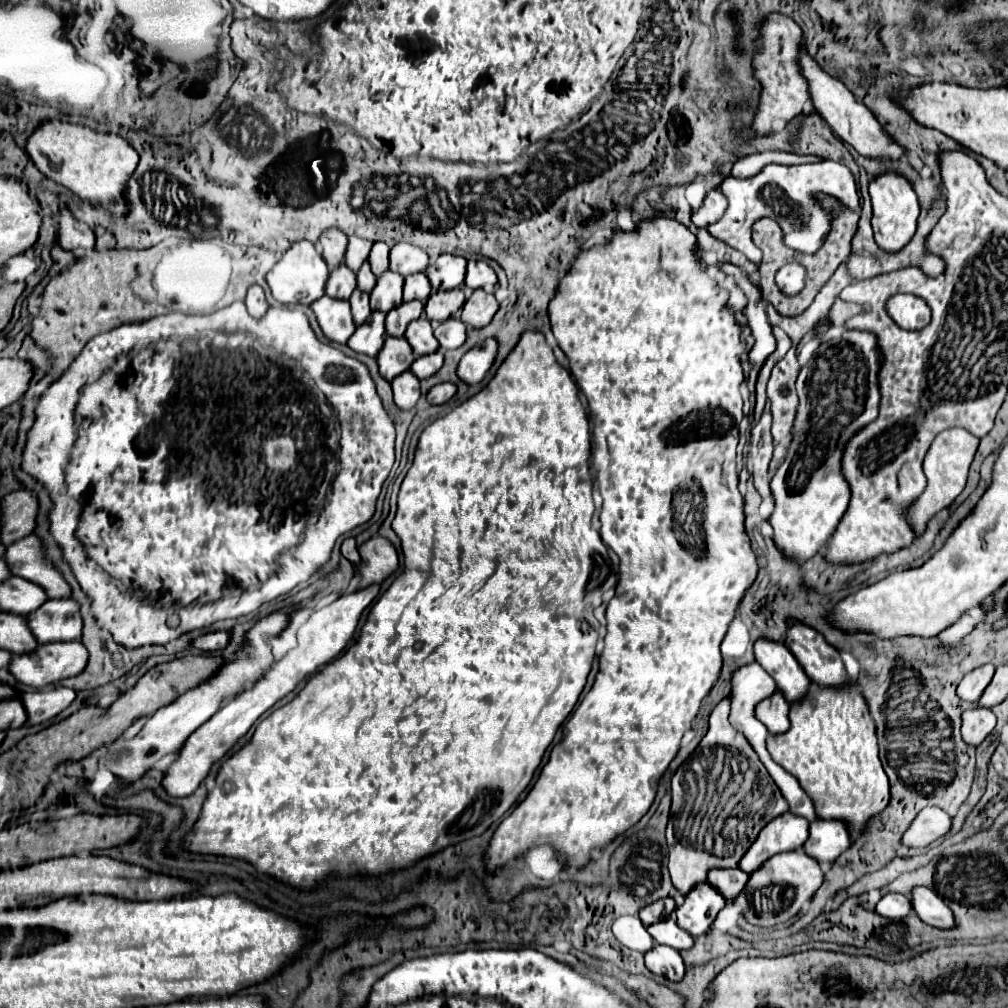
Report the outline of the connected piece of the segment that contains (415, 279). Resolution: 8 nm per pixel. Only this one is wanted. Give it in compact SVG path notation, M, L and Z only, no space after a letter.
M412 274L404 282L404 300L422 300L430 298L430 280L426 274Z

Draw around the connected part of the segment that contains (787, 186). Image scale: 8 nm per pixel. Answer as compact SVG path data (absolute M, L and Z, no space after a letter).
M823 160L814 164L796 164L796 166L784 166L784 164L766 164L758 174L750 178L734 178L726 176L720 184L720 190L724 198L728 200L728 208L724 216L708 226L708 232L728 244L730 248L742 252L750 262L760 266L760 250L752 244L750 230L752 224L762 218L774 218L778 220L782 232L784 232L784 242L788 248L802 252L802 254L812 254L812 238L814 244L822 244L826 238L826 232L830 232L830 222L834 216L822 208L818 194L828 194L834 196L842 206L858 212L860 210L860 198L856 192L856 182L850 172L840 162Z

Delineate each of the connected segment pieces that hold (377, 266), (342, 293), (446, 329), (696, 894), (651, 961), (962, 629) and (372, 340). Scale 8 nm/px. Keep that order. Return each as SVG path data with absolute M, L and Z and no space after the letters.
M376 242L376 244L372 246L372 252L370 252L370 256L368 256L368 264L372 266L372 272L374 272L376 278L382 276L382 272L388 270L388 264L390 264L388 252L390 252L390 248L388 248L384 242Z
M340 266L334 272L330 272L330 280L326 282L326 294L330 298L348 300L354 288L356 288L356 274L352 270L348 270L346 266Z
M450 318L434 328L434 336L438 338L442 350L460 348L466 342L466 326L460 322L460 318Z
M706 882L692 888L682 906L676 908L678 926L690 932L690 936L702 936L710 930L718 912L726 906L726 900Z
M656 944L650 952L644 954L644 960L652 974L666 976L670 982L680 982L684 978L684 962L680 954L670 946Z
M966 612L958 622L954 622L950 628L946 628L944 632L940 632L938 638L940 638L940 642L944 642L944 644L956 644L956 642L958 642L962 636L966 636L976 624L978 624L978 618L974 618L974 616L970 616L970 614Z
M372 312L372 316L356 328L356 332L350 336L348 346L358 352L376 358L378 352L382 350L386 338L386 328L384 328L384 314L382 312Z

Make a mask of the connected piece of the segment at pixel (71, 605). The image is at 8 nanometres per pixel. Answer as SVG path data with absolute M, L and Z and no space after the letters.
M74 598L46 600L28 616L28 626L40 644L72 642L82 636L82 616Z

